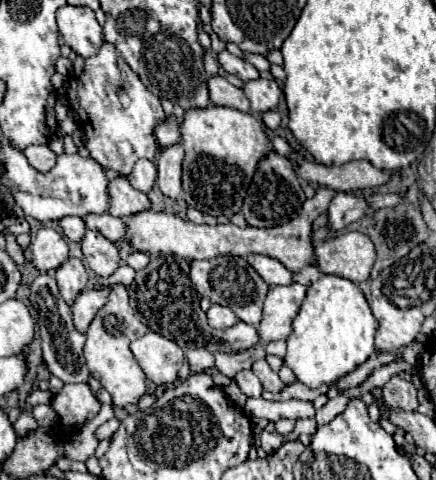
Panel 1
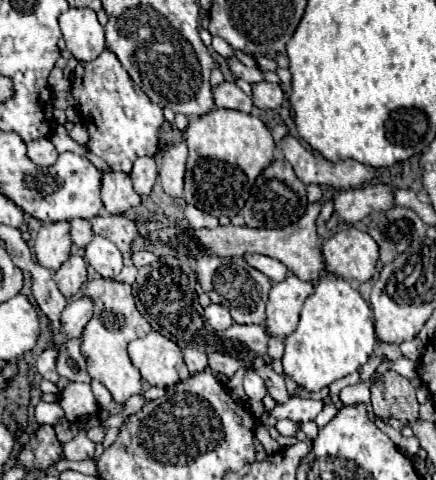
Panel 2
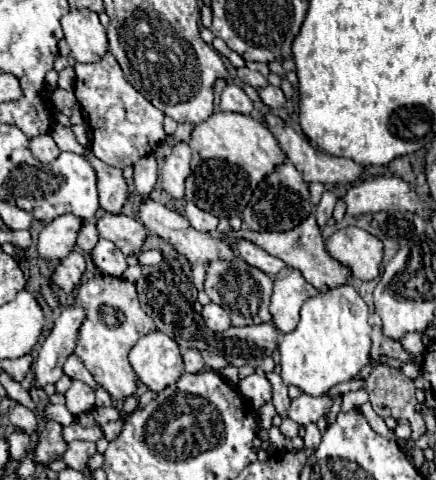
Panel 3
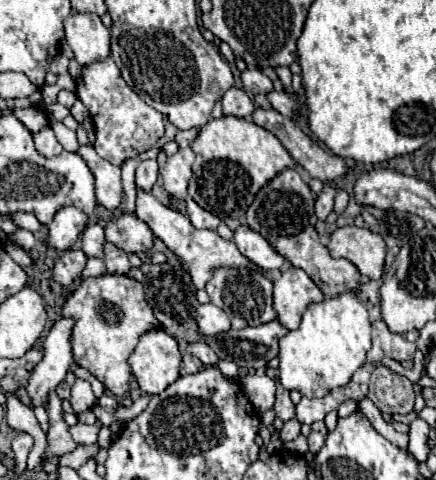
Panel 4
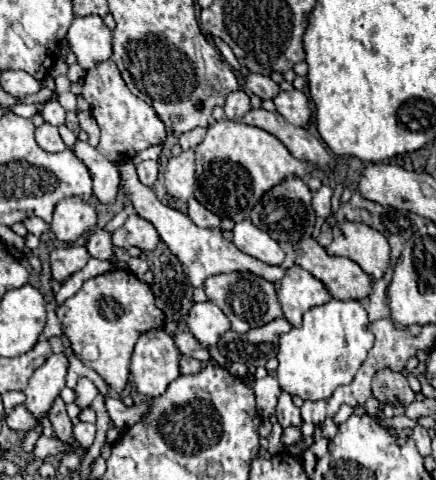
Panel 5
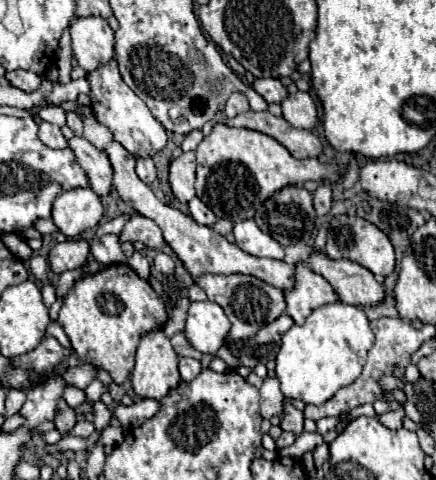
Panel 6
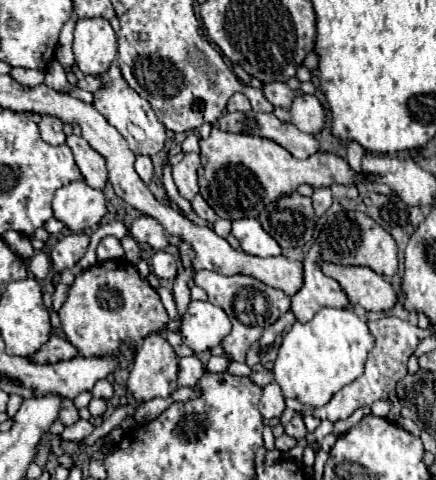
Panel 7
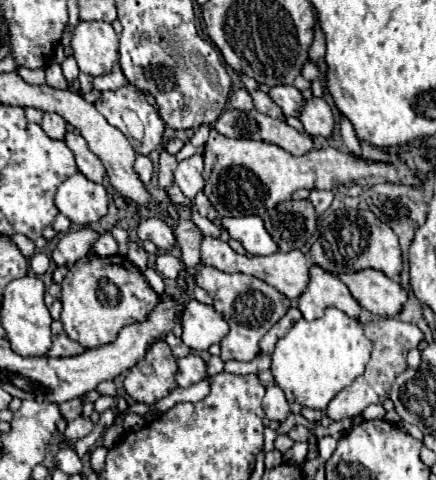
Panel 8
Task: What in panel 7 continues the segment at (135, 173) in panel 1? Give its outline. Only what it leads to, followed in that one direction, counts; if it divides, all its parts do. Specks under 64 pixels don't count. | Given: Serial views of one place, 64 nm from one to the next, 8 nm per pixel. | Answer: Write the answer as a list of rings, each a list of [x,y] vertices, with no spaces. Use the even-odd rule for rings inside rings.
[[[136,156],[136,172],[142,178],[144,184],[150,182],[150,178],[154,176],[154,168],[152,168],[152,160],[148,156]]]

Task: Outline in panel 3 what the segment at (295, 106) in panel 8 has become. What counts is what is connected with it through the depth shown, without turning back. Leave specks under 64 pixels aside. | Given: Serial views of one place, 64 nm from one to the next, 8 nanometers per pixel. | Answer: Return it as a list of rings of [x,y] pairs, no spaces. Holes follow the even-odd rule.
[[[240,68],[240,70],[238,70],[238,78],[240,78],[244,84],[252,86],[254,90],[260,90],[260,88],[268,86],[268,80],[266,80],[260,72],[252,72],[252,70],[248,70],[248,68]]]

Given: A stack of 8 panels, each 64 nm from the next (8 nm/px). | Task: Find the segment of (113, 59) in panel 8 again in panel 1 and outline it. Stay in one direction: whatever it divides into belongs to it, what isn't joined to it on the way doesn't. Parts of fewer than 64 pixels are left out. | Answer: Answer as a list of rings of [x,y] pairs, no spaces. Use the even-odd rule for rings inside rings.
[[[64,6],[56,14],[58,18],[58,28],[60,34],[78,56],[90,58],[94,56],[100,46],[104,44],[102,38],[102,26],[98,24],[94,12],[90,8],[80,8],[80,6]]]

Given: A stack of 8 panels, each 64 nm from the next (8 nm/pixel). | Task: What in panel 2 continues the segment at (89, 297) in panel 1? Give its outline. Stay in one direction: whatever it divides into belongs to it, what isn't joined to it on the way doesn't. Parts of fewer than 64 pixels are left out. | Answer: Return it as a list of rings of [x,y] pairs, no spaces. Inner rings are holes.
[[[80,296],[78,300],[70,300],[60,316],[60,330],[68,338],[80,338],[84,324],[92,316],[92,300]]]

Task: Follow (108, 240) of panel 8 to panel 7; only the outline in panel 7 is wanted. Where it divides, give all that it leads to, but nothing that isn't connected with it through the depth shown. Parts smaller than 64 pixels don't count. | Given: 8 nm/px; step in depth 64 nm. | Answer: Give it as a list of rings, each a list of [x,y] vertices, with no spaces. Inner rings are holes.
[[[106,236],[100,240],[98,244],[98,260],[104,262],[104,260],[112,260],[112,258],[124,258],[124,250],[122,250],[122,244],[118,238],[114,236]]]

